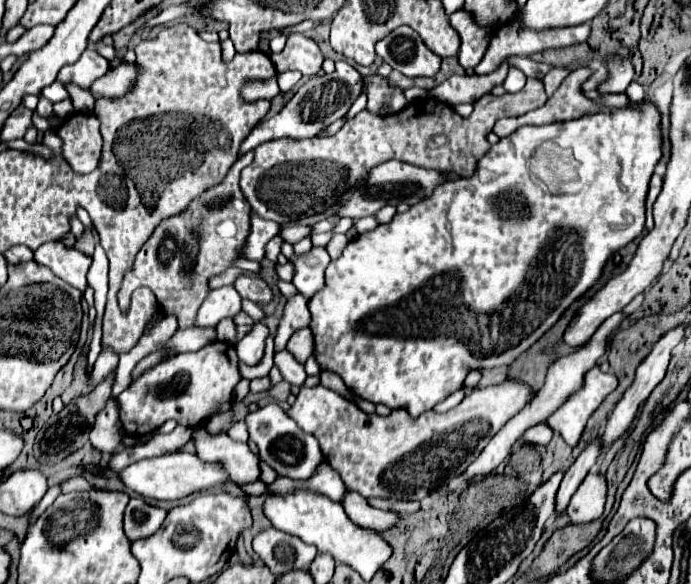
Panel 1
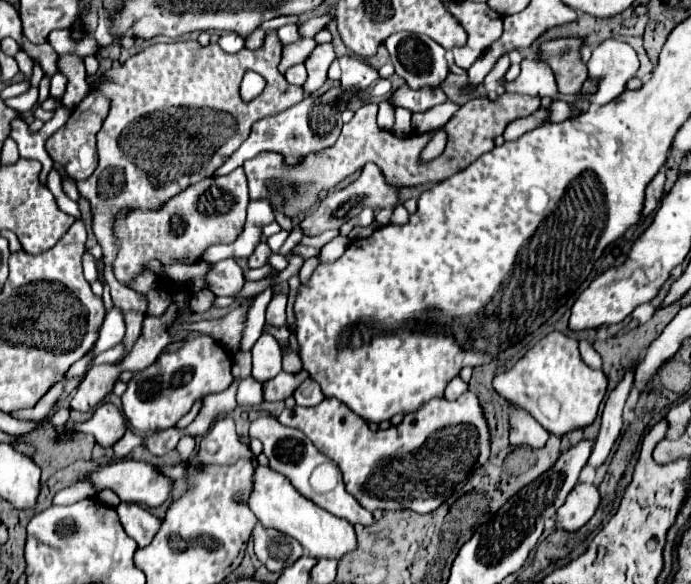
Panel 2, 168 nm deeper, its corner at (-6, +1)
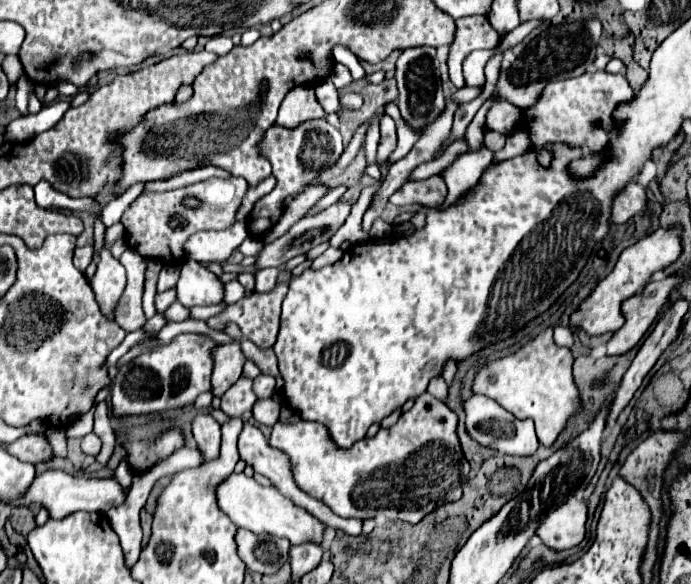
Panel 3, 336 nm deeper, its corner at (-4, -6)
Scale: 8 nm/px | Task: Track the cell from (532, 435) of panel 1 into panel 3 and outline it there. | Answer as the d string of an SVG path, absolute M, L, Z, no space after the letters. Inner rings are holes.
M471 396L469 400L463 402L463 410L465 410L465 430L473 438L473 442L509 456L531 456L539 448L533 422L517 420L499 404L495 404L495 400L487 396Z

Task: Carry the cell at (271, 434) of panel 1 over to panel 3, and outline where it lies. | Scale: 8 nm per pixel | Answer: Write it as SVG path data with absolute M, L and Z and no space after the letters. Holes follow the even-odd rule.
M245 424L245 426L243 426L243 430L241 430L241 434L239 434L237 448L239 448L239 456L241 456L241 460L243 460L245 464L253 466L253 470L255 470L257 474L267 476L267 478L273 482L273 486L275 486L277 490L281 490L287 498L291 498L297 506L305 508L309 514L317 516L317 520L321 520L325 526L331 526L331 528L343 530L343 532L345 532L345 534L349 534L349 536L359 536L359 534L361 534L361 520L357 520L357 518L341 518L341 516L333 514L333 512L331 512L323 502L319 502L319 500L315 500L315 498L307 496L303 490L299 490L299 488L297 488L297 484L295 484L295 480L293 480L293 476L291 476L289 458L287 458L283 452L279 452L279 450L271 448L271 446L267 444L267 440L265 440L265 436L261 434L261 430L259 430L259 428L255 428L255 426L251 426L251 424Z

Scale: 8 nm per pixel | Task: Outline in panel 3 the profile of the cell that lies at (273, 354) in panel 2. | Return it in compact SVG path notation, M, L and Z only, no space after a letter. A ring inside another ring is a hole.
M257 376L253 380L253 392L257 394L257 398L271 398L275 394L275 378L273 376Z

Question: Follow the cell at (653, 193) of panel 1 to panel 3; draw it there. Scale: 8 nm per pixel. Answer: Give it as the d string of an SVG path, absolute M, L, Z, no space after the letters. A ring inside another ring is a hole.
M629 182L625 190L613 198L613 208L611 208L611 222L613 224L625 224L629 218L635 214L649 214L647 210L647 198L645 198L645 188Z

